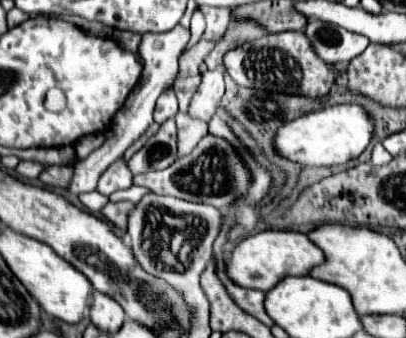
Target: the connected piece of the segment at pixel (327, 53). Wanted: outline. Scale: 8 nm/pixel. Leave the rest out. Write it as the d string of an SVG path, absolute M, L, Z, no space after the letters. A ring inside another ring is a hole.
M309 20L305 34L311 38L313 48L327 64L347 64L369 44L369 38L321 20Z

